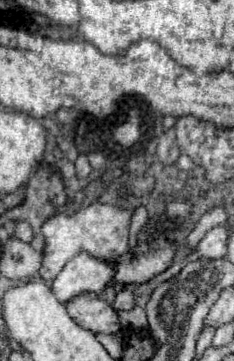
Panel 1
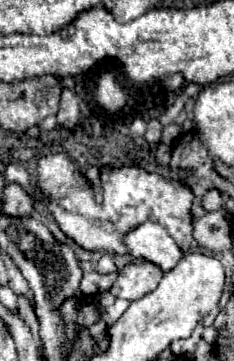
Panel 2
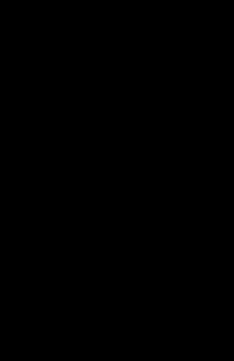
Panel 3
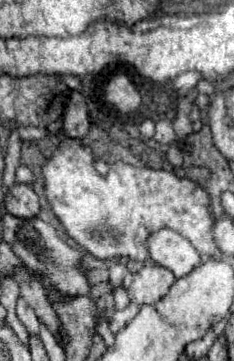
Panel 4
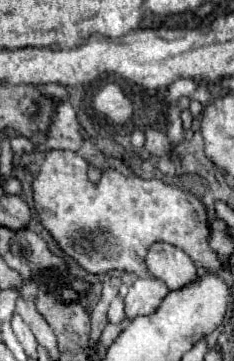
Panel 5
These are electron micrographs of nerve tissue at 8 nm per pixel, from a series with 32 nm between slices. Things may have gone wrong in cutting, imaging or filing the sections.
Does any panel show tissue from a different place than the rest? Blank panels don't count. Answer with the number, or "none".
none

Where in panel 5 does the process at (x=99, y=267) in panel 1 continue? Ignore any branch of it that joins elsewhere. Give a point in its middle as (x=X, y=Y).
(x=164, y=262)

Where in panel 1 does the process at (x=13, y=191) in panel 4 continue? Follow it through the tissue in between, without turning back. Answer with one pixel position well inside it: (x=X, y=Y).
(x=213, y=246)

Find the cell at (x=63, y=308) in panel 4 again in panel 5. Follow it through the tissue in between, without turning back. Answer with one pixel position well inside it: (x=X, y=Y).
(x=72, y=325)

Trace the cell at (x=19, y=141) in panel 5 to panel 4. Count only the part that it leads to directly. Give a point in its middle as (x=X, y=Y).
(x=27, y=133)

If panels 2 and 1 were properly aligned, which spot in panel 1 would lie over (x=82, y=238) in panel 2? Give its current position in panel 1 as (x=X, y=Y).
(x=149, y=275)

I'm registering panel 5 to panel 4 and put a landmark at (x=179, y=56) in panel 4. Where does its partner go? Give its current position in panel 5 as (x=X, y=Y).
(x=170, y=67)

